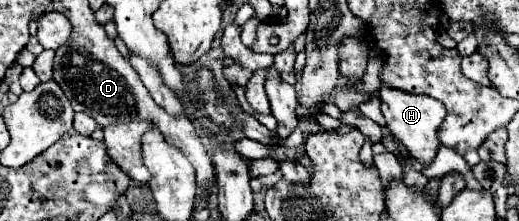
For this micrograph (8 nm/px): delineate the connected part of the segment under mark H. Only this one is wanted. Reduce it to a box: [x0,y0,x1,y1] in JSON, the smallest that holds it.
[381,87,445,167]

